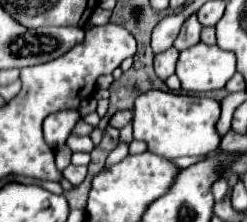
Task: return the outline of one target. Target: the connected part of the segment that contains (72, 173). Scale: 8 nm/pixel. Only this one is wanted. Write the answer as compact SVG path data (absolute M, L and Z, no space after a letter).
M68 166L62 174L72 185L76 186L84 181L87 172L86 166Z

